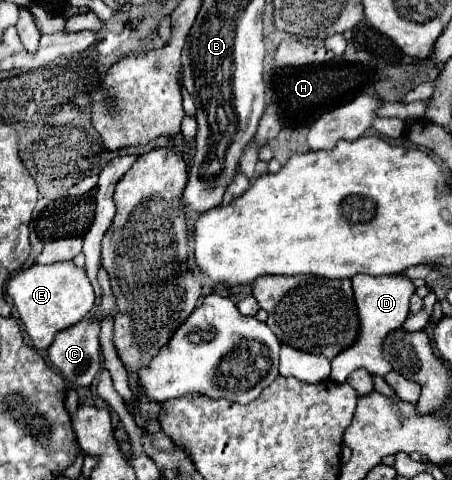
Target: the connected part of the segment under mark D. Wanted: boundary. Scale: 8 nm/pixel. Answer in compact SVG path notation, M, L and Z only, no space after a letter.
M396 274L396 276L384 276L384 278L364 278L364 276L354 276L352 278L352 288L354 288L354 298L356 298L356 306L358 306L358 316L360 316L360 338L356 340L354 346L350 346L348 350L342 350L340 356L336 356L332 360L332 382L342 384L346 382L348 374L358 370L358 368L366 368L370 374L376 376L386 376L392 366L388 360L384 360L382 356L382 340L386 338L388 332L398 330L406 316L408 316L408 304L410 304L410 296L416 292L412 280L404 274Z

